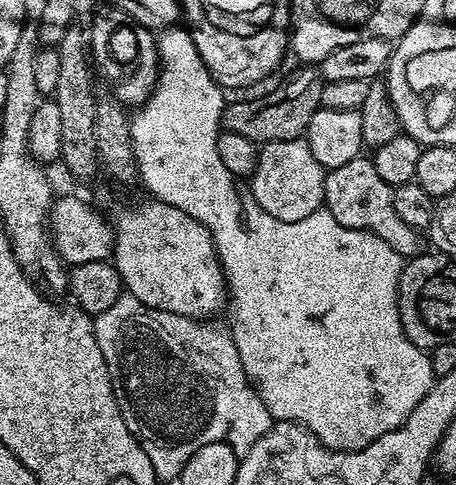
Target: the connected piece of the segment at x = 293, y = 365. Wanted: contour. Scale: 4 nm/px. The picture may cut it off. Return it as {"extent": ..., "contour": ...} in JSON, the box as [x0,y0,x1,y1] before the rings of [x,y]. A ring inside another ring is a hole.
{"extent":[129,25,436,451],"contour":[[[178,25],[167,27],[157,36],[160,60],[158,81],[145,103],[135,110],[138,112],[129,120],[131,141],[134,143],[134,159],[137,163],[140,182],[142,181],[143,185],[150,190],[147,192],[153,198],[188,213],[188,217],[200,221],[200,225],[209,229],[218,254],[218,262],[222,265],[222,276],[226,279],[228,311],[230,307],[230,320],[228,320],[230,336],[236,345],[236,353],[240,353],[240,365],[244,365],[244,373],[250,380],[250,385],[256,389],[260,401],[264,401],[271,420],[298,423],[301,427],[308,428],[318,440],[334,451],[364,449],[372,441],[376,441],[376,437],[384,437],[384,433],[395,431],[410,416],[412,409],[420,405],[420,401],[430,391],[430,386],[434,384],[436,378],[430,364],[429,354],[423,348],[412,345],[412,341],[408,341],[400,321],[398,278],[404,266],[403,256],[398,255],[396,249],[392,249],[392,245],[380,241],[380,237],[376,237],[370,231],[348,229],[340,225],[340,221],[336,221],[336,217],[332,217],[332,213],[325,209],[316,213],[308,213],[304,221],[280,221],[272,217],[272,213],[264,213],[264,209],[260,209],[260,205],[256,205],[254,199],[244,194],[243,188],[242,191],[238,188],[239,180],[232,173],[228,173],[228,169],[224,169],[223,163],[220,162],[220,153],[216,153],[220,120],[227,105],[222,96],[223,89],[215,82],[210,70],[200,59],[189,30],[181,31],[180,28],[181,26]]]}

